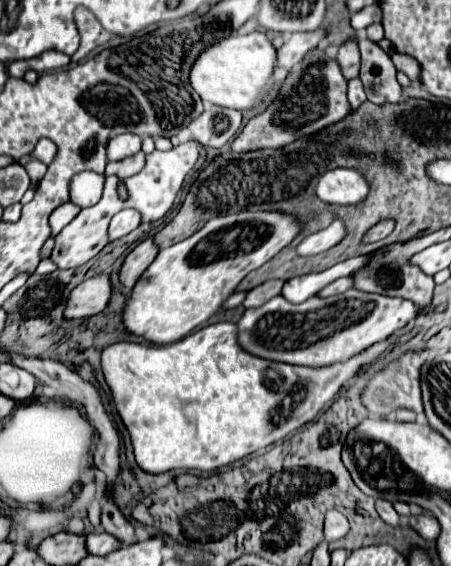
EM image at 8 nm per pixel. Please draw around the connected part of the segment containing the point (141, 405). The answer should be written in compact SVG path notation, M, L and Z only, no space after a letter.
M213 323L169 345L139 345L127 341L113 343L101 353L101 369L111 389L113 407L131 437L135 461L145 473L159 475L173 469L215 471L283 439L291 431L313 421L317 413L333 401L335 393L359 371L361 365L381 357L393 345L393 341L409 329L411 327L401 329L387 341L369 347L359 357L351 357L345 363L329 365L325 369L305 369L297 365L265 361L245 353L237 345L235 323Z

